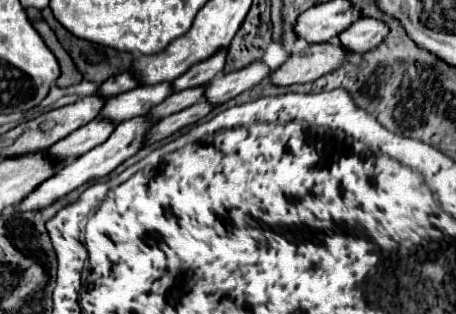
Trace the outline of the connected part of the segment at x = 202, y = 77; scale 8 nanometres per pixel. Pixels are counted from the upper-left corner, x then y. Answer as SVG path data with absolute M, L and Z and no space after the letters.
M218 50L218 54L214 54L214 58L206 58L198 64L190 66L190 70L186 70L186 74L182 74L174 80L174 92L208 84L218 72L222 72L224 62L226 62L226 52L228 50Z

